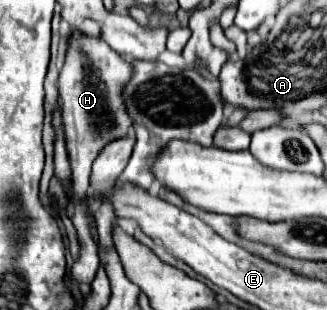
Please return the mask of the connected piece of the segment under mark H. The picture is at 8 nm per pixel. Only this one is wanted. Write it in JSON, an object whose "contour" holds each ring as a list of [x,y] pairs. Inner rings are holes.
{"contour":[[[74,30],[66,40],[64,64],[58,76],[58,92],[60,92],[60,110],[66,130],[66,148],[70,148],[70,188],[74,188],[74,196],[68,198],[66,214],[74,222],[80,242],[80,254],[70,268],[70,282],[74,284],[90,284],[98,270],[98,246],[92,236],[94,216],[88,208],[88,178],[90,166],[98,152],[110,144],[110,140],[118,140],[130,134],[132,120],[126,112],[126,104],[122,100],[122,88],[130,82],[132,64],[116,54],[102,36],[88,36],[80,30]]]}

